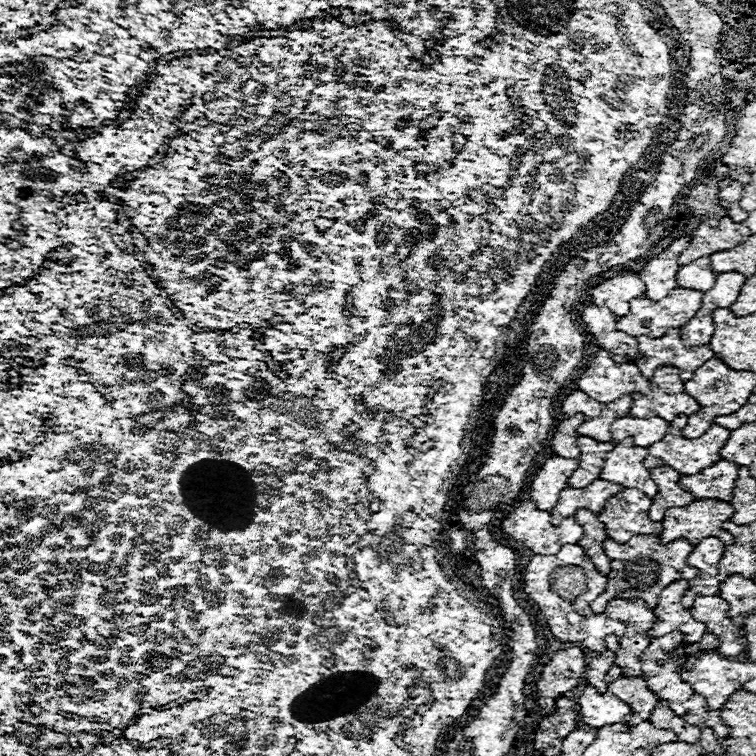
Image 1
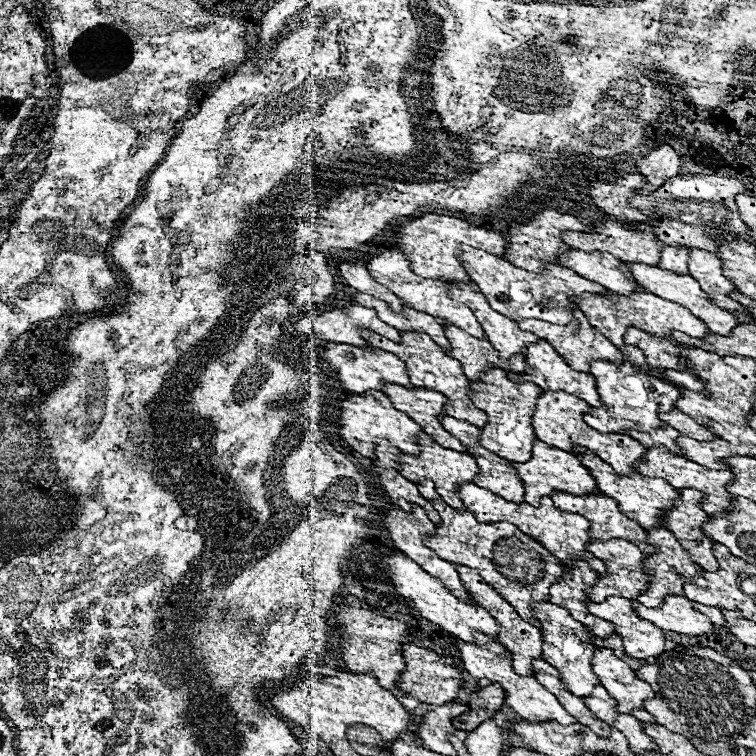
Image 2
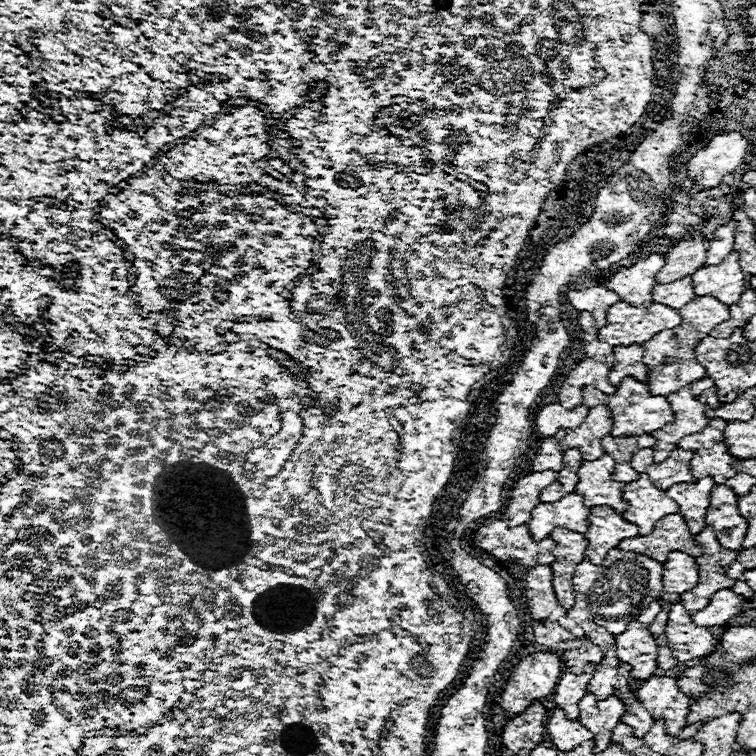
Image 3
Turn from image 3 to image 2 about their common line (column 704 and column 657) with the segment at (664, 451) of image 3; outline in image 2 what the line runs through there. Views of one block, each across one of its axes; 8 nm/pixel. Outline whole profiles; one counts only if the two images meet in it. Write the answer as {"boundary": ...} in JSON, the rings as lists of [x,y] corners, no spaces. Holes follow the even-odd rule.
{"boundary":[[[594,360],[590,364],[590,374],[596,378],[598,396],[600,396],[602,404],[610,410],[610,414],[607,414],[605,407],[591,407],[591,412],[584,414],[584,422],[604,434],[608,434],[608,432],[624,434],[628,430],[628,426],[636,426],[638,430],[652,430],[652,426],[662,426],[658,412],[674,410],[674,402],[680,398],[680,392],[672,384],[668,384],[656,376],[650,376],[644,370],[636,370],[636,366],[632,362],[614,364],[614,362],[606,362],[606,360]]]}

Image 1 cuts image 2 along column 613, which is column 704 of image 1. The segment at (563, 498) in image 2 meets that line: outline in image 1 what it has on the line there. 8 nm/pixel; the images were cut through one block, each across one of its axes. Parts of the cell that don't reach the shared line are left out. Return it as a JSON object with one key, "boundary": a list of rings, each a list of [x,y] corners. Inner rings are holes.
{"boundary":[[[696,500],[692,506],[684,506],[680,510],[666,510],[664,514],[664,534],[660,534],[660,542],[668,544],[676,538],[686,538],[696,546],[696,542],[716,536],[720,538],[726,546],[734,542],[732,534],[722,530],[722,522],[732,518],[734,510],[732,504],[728,502],[704,502]]]}

